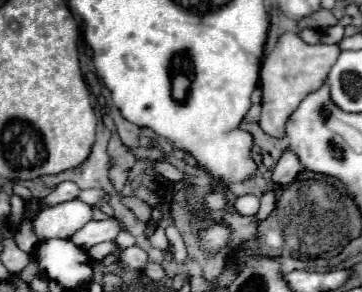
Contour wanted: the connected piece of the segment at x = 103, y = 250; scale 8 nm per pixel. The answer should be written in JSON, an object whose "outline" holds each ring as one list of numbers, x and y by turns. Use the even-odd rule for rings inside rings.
{"outline":[[103,242,103,244,97,244,97,246,89,248,89,256,93,260,101,260,101,258,105,258,109,254,111,254,111,242]]}

